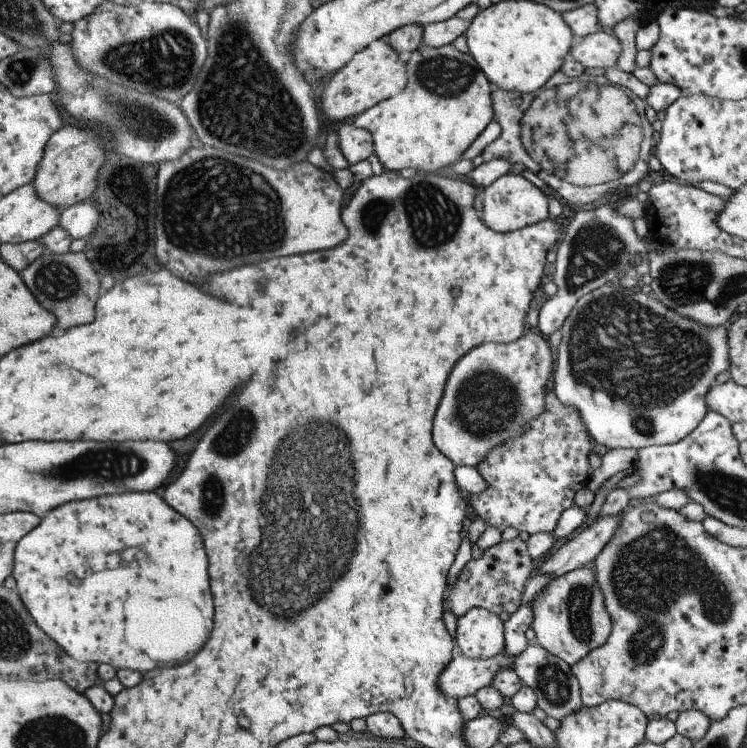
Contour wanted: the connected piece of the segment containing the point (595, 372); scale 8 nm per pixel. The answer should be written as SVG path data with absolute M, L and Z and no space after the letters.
M616 281L602 285L597 289L594 289L592 292L586 293L578 302L576 306L574 306L573 311L569 314L569 317L566 318L566 322L564 322L563 327L561 328L562 339L560 345L555 350L555 368L554 368L554 376L552 376L552 380L554 382L554 390L559 398L560 402L563 402L565 405L576 405L578 407L579 413L585 422L585 425L588 427L590 431L591 438L594 440L595 444L598 447L598 450L614 450L614 449L634 449L634 450L642 450L645 447L651 447L654 445L662 446L662 445L673 445L674 443L680 442L683 438L686 438L688 434L690 434L701 422L702 419L706 416L708 412L707 406L705 403L705 396L707 390L714 384L715 378L717 374L720 372L724 372L729 370L729 366L731 365L731 358L729 354L729 346L728 346L728 337L727 337L727 329L724 327L716 327L715 329L711 329L710 327L702 326L698 324L695 320L681 317L677 312L666 308L653 294L644 294L638 290L630 290L628 287L623 287L620 283Z

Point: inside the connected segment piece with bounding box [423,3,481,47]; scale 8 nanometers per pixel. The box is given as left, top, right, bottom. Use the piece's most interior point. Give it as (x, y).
(445, 32)

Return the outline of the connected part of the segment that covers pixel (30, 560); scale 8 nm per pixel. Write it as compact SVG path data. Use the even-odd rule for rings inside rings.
M136 492L136 494L122 494L122 496L102 496L94 500L60 505L41 518L40 524L21 538L16 545L12 575L16 580L17 593L35 623L74 660L96 664L104 662L104 664L112 664L114 668L148 672L154 668L188 662L194 654L198 654L198 650L202 650L202 646L210 636L214 624L215 606L210 588L209 562L204 550L203 538L198 528L190 520L182 518L182 514L168 505L160 493L138 494Z

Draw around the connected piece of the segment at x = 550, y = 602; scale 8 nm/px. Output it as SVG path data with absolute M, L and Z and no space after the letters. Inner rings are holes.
M591 565L571 570L548 582L531 602L531 614L533 615L531 627L539 645L564 659L569 665L574 665L596 647L604 645L612 630L612 619L605 607L605 596L598 582L597 572Z

